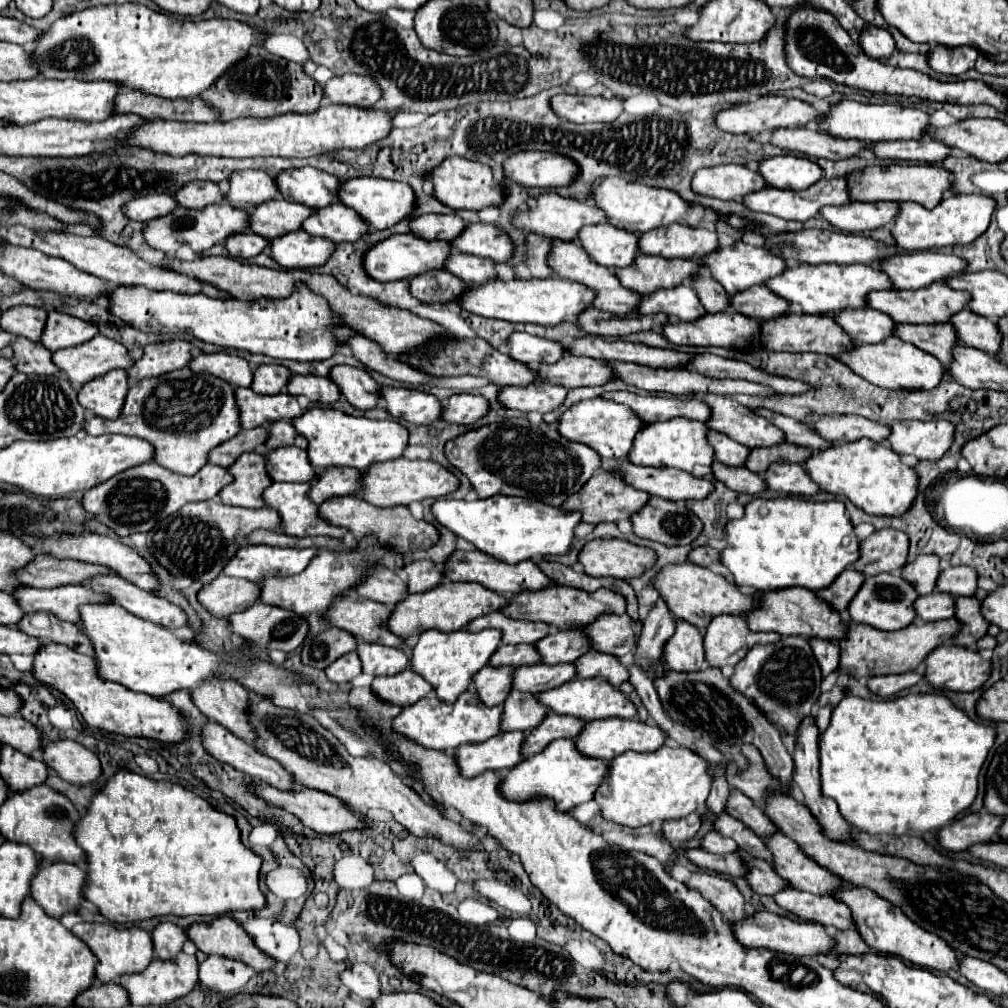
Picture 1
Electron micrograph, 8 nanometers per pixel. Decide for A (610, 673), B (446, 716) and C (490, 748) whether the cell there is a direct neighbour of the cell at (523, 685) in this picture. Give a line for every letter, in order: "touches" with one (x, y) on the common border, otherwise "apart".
A: touches (575, 669)
B: apart
C: apart

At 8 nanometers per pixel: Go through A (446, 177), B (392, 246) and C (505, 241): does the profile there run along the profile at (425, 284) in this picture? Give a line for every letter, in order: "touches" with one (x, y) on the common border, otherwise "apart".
A: apart
B: touches (427, 271)
C: apart

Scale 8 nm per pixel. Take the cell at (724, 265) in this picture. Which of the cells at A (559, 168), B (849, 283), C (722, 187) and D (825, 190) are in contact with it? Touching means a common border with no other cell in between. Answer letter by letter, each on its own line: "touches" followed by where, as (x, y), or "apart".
A: apart
B: touches (776, 275)
C: apart
D: apart

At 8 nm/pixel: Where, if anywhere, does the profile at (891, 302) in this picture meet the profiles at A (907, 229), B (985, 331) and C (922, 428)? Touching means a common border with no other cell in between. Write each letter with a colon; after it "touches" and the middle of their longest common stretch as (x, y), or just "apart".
A: apart
B: touches (957, 312)
C: apart

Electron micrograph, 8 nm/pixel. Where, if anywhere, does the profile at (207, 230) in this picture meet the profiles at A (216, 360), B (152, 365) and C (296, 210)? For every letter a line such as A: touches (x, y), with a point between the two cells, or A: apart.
A: apart
B: apart
C: touches (248, 221)

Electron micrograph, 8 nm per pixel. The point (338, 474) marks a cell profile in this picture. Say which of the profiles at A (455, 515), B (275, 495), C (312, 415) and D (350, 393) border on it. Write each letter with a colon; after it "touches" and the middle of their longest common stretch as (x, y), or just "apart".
A: apart
B: touches (308, 496)
C: touches (342, 466)
D: apart

